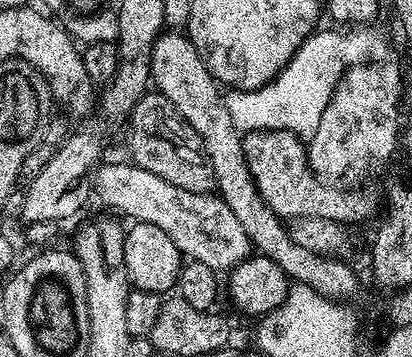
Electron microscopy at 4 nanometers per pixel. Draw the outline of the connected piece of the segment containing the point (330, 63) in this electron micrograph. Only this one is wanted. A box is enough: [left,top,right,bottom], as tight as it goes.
[226,26,386,133]

